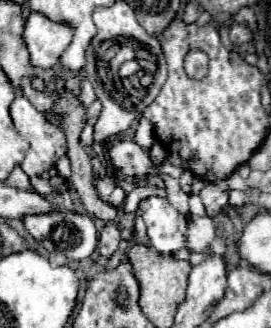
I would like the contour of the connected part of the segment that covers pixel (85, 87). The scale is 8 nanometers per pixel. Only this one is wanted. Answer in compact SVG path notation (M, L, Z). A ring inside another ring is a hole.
M84 76L82 82L80 82L80 94L78 94L78 100L80 100L82 104L90 104L90 102L96 100L94 88L92 88L92 84L90 84L90 80L88 80L86 76Z

